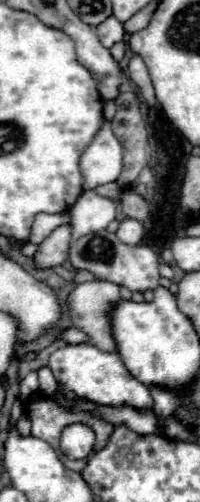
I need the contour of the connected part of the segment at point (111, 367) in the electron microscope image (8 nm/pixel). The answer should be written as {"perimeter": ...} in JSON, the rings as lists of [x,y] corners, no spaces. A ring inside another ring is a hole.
{"perimeter":[[[92,344],[64,346],[50,356],[48,366],[58,382],[82,398],[104,402],[104,406],[136,406],[136,410],[152,410],[152,396],[148,394],[148,388],[128,372],[118,354],[96,350]]]}

